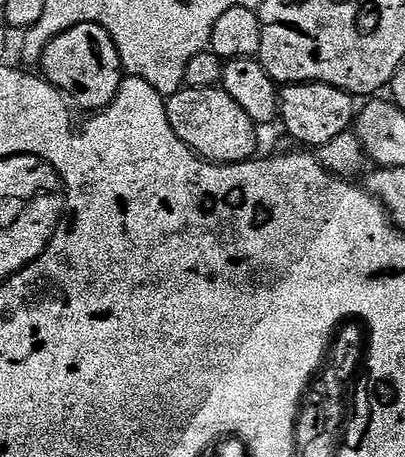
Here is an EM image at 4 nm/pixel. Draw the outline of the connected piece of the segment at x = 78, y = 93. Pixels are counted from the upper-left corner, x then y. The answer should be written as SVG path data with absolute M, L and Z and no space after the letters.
M79 24L55 36L44 48L38 67L44 79L64 93L73 105L76 103L80 108L92 108L88 110L108 107L122 79L118 50L110 34L97 24Z

